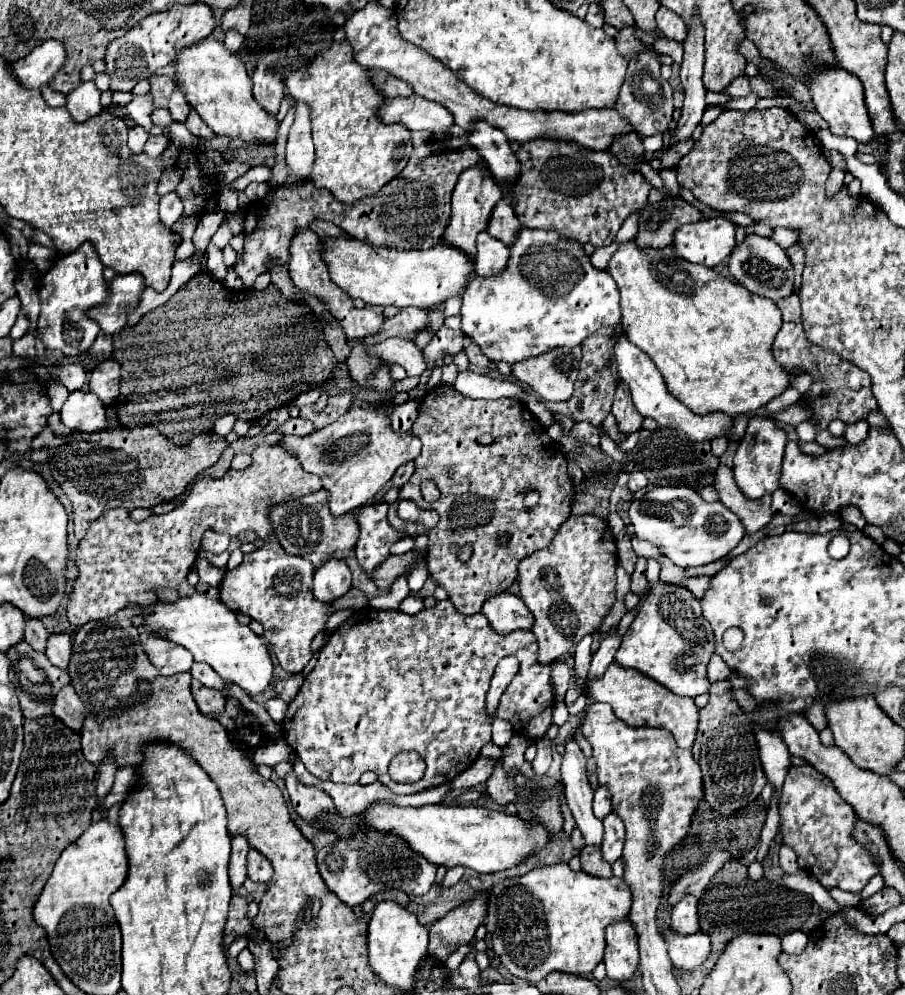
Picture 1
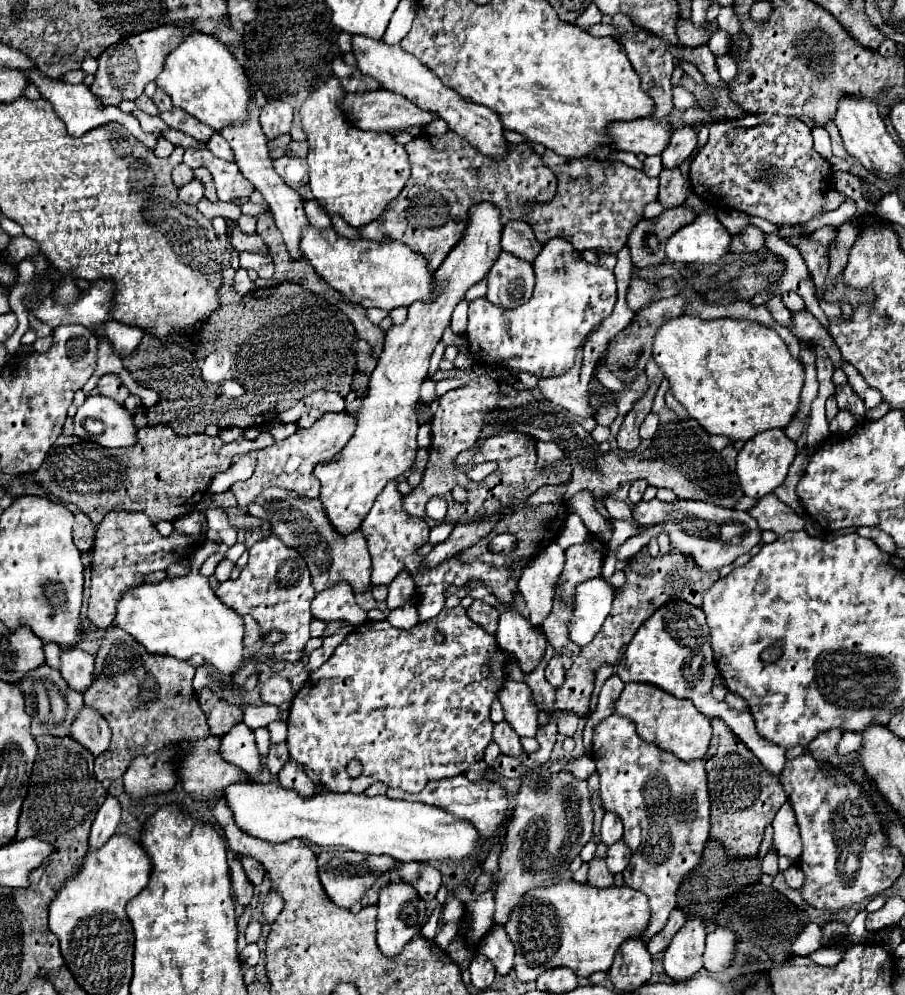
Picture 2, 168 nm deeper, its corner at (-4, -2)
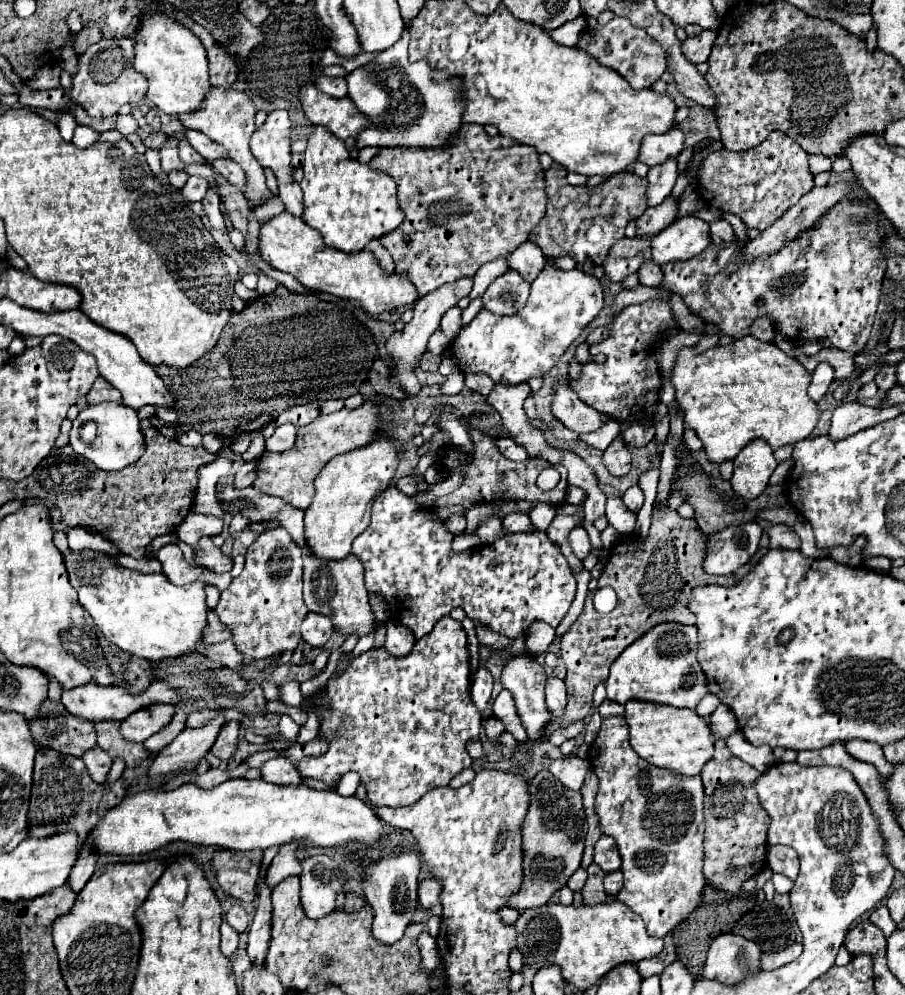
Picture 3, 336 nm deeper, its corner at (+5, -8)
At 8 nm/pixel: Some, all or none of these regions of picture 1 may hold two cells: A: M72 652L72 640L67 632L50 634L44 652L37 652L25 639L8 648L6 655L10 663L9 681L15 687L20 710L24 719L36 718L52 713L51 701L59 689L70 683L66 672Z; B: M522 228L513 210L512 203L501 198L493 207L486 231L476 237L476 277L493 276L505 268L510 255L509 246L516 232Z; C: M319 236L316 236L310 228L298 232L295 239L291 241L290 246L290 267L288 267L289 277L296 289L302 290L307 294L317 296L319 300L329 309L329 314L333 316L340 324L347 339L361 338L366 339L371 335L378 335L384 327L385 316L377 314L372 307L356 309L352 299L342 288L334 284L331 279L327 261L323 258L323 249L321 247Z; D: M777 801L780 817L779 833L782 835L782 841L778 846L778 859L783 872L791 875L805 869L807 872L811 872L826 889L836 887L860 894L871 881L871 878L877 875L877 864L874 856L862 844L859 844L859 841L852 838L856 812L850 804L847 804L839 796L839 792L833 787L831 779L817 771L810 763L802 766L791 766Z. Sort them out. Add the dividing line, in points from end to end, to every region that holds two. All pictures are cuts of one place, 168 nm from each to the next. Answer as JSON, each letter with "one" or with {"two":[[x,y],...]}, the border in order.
{"A":{"two":[[44,652],[44,655],[56,667],[65,670]]},"B":{"two":[[486,232],[502,241],[508,247]]},"C":"one","D":{"two":[[780,844],[785,844],[794,852],[801,869]]}}

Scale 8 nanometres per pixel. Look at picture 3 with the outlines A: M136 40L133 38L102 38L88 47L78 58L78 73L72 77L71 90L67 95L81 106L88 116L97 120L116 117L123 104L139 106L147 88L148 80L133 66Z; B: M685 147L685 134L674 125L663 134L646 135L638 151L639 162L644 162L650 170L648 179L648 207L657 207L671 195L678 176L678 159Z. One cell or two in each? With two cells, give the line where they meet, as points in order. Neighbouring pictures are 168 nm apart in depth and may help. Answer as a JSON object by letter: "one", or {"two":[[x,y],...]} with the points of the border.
{"A":"one","B":{"two":[[676,157],[673,156],[650,167]]}}

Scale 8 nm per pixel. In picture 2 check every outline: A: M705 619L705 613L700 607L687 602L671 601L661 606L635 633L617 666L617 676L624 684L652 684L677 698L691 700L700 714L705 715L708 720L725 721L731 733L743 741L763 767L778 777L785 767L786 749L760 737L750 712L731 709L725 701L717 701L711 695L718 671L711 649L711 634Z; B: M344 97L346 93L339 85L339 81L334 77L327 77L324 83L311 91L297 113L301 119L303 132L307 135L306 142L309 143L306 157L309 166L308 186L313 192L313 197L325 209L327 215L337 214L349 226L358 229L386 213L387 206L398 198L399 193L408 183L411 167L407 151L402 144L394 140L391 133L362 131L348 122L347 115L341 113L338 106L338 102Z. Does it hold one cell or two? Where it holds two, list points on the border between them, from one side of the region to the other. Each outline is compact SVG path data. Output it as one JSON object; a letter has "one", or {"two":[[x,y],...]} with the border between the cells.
{"A":"one","B":"one"}

